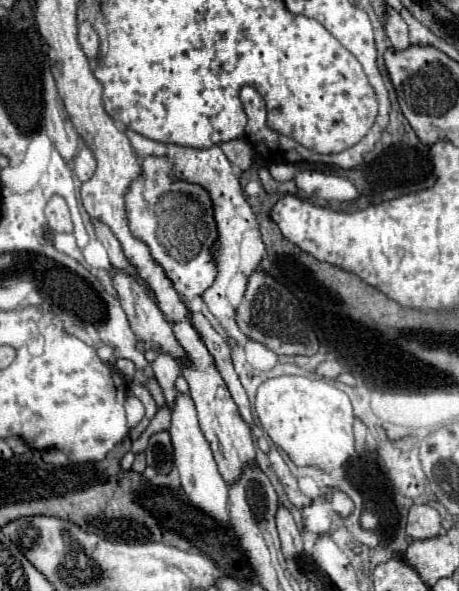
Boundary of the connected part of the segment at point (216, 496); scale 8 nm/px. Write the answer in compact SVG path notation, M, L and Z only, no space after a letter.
M178 395L176 405L172 409L172 427L170 427L170 437L174 445L174 463L180 471L180 481L182 481L182 491L188 499L188 503L208 517L220 521L222 525L228 525L228 485L218 473L216 461L212 457L210 445L206 443L198 419L196 419L196 409L194 401L188 395Z

